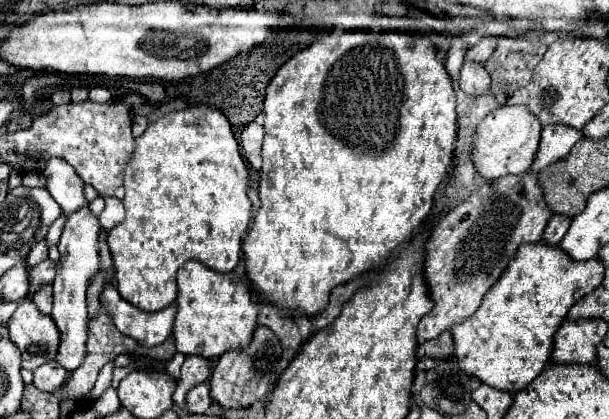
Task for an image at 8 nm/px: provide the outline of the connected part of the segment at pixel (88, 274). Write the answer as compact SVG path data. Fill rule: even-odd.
M79 209L71 215L67 215L65 221L65 229L59 241L59 253L61 253L61 261L57 265L57 275L55 275L55 283L53 283L53 311L51 317L55 321L55 325L59 327L61 339L59 339L59 351L55 361L59 361L61 367L65 367L67 371L73 371L75 367L79 367L85 359L87 353L87 303L85 303L85 295L87 295L87 287L89 281L93 279L93 275L99 271L99 245L97 245L97 237L99 237L101 225L97 221L97 217L87 209Z

